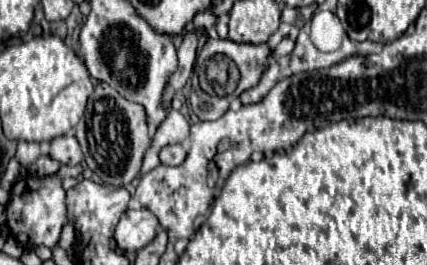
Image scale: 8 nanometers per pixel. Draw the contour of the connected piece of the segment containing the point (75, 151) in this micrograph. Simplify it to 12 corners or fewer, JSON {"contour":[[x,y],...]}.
{"contour":[[74,134],[50,142],[52,160],[62,166],[82,162],[80,144]]}

